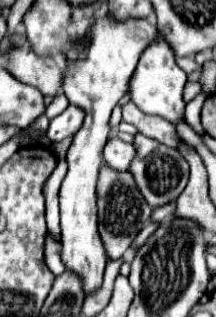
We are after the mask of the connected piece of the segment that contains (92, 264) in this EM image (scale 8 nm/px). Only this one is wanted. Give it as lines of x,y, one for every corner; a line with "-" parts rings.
109,16
97,20
95,26
89,28
91,32
91,46
81,52
73,50
69,58
75,64
69,64
65,70
63,80
63,94
67,96
69,104
85,110
85,120
81,130
73,136
73,142
67,150
67,176
61,184
59,192
59,206
61,206
61,240
63,240
63,262
69,270
77,272
83,278
83,290
93,292
101,286
103,270
107,264
107,254
103,242
97,232
97,178
99,168
103,164
101,152
109,140
111,126
111,110
127,92
127,84
135,66
145,52
149,42
155,42
157,28
149,20
127,20
127,22
113,22

